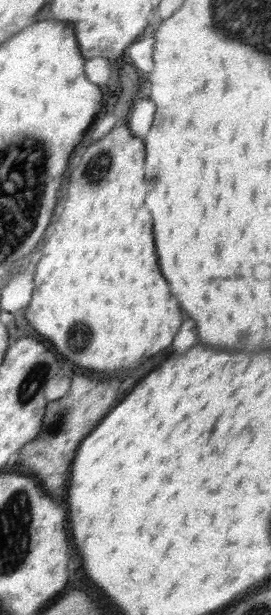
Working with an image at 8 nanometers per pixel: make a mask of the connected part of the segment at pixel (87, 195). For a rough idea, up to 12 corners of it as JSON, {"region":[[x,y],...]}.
{"region":[[91,143],[27,321],[115,375],[183,323],[157,265],[145,143]]}

